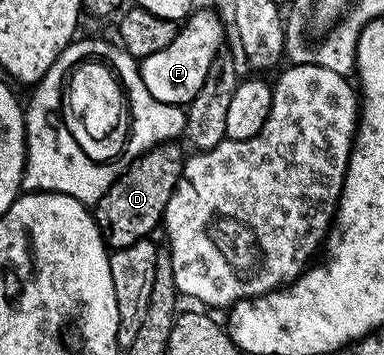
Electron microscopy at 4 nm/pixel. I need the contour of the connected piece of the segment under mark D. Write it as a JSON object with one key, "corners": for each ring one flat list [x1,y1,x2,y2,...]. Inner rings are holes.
{"corners":[[175,141,156,143,144,155,139,155,113,181,97,204,97,222,103,238,111,249,128,247,148,238,154,227,163,222,165,209,175,198,177,188,185,175,185,155]]}

